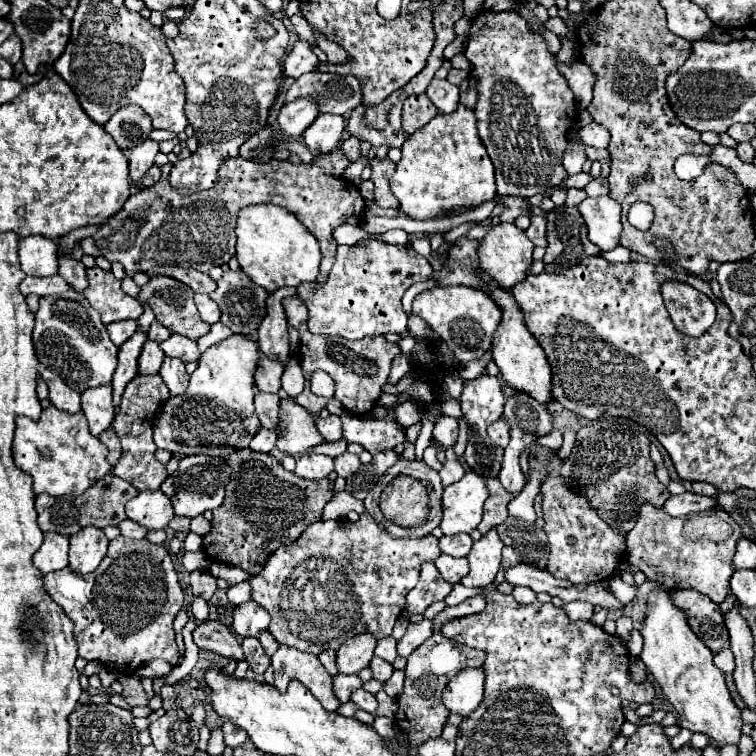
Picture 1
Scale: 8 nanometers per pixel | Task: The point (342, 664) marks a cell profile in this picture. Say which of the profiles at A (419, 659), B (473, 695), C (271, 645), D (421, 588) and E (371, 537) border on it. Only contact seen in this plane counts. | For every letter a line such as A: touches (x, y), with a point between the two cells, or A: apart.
A: apart
B: apart
C: apart
D: apart
E: touches (356, 635)

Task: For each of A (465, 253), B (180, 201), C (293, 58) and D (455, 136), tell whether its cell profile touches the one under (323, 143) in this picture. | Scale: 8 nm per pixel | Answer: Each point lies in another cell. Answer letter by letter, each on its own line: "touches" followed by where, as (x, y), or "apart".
A: apart
B: touches (325, 153)
C: apart
D: apart

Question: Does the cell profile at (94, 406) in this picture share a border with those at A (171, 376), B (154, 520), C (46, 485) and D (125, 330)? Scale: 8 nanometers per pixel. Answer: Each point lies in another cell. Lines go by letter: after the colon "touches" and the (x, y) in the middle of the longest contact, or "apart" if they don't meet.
A: apart
B: apart
C: touches (88, 425)
D: apart

